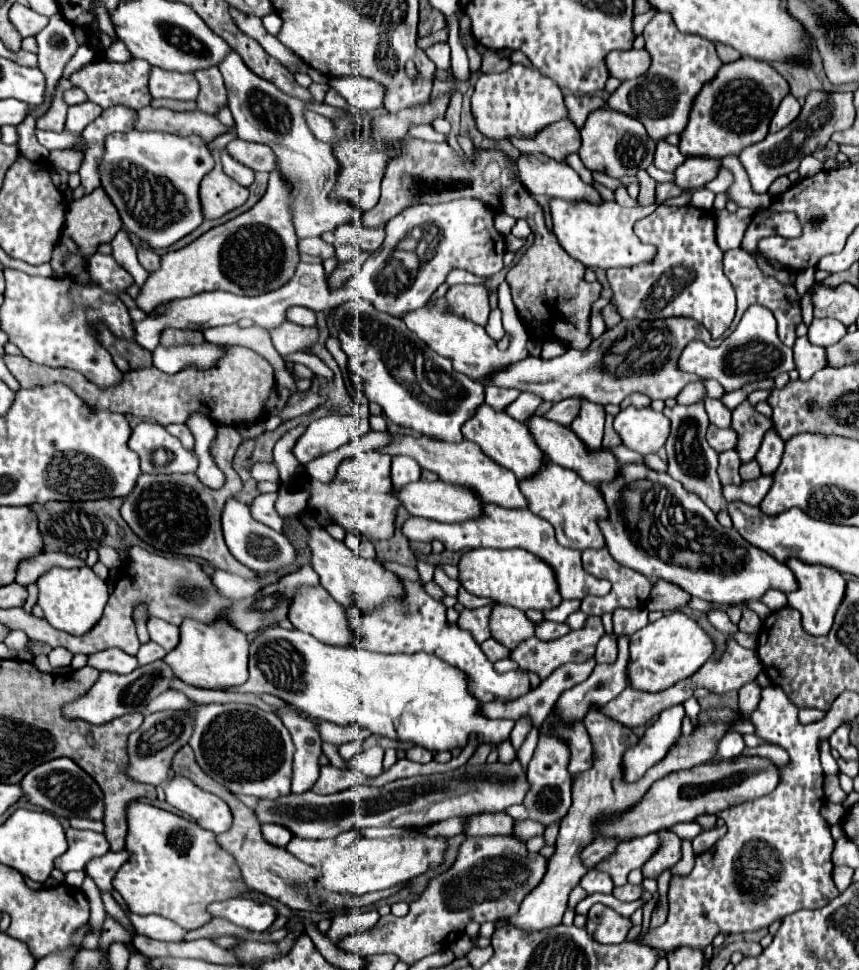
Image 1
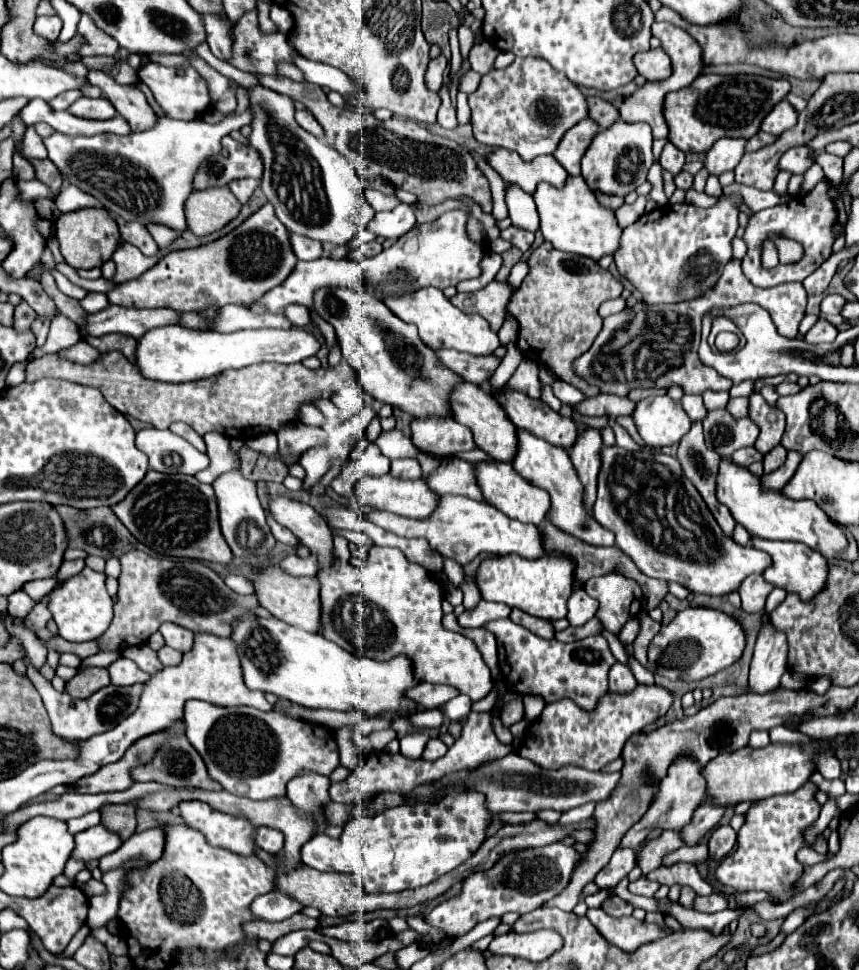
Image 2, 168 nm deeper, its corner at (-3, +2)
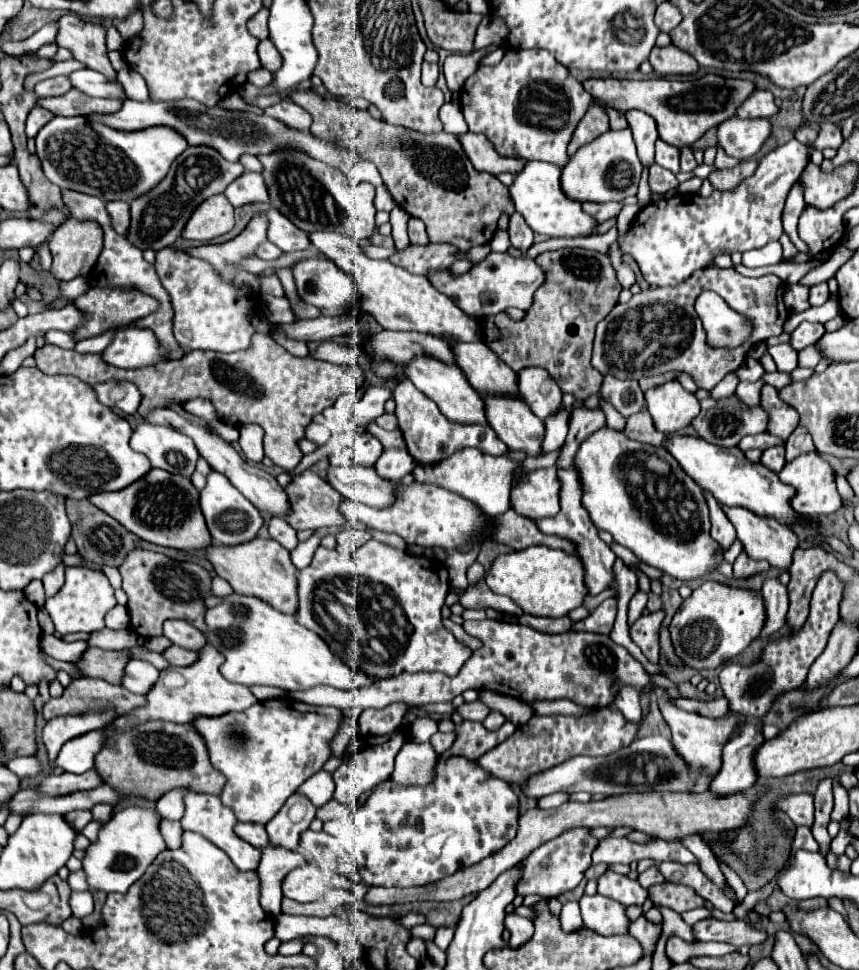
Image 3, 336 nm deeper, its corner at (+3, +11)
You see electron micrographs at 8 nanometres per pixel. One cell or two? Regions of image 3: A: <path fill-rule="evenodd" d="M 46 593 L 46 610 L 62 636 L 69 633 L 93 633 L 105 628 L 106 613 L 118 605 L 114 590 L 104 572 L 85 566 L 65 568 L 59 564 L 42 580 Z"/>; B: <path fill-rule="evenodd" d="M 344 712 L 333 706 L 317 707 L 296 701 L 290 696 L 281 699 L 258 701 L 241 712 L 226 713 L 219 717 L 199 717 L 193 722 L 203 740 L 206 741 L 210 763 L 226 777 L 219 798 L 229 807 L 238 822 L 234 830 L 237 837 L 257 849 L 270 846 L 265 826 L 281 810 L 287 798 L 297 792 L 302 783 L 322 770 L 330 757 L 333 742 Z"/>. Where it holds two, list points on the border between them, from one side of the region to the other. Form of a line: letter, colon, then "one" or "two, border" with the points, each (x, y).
A: two, border (66, 568), (63, 572), (63, 584), (55, 594), (46, 598)
B: two, border (238, 822), (258, 822), (265, 825)

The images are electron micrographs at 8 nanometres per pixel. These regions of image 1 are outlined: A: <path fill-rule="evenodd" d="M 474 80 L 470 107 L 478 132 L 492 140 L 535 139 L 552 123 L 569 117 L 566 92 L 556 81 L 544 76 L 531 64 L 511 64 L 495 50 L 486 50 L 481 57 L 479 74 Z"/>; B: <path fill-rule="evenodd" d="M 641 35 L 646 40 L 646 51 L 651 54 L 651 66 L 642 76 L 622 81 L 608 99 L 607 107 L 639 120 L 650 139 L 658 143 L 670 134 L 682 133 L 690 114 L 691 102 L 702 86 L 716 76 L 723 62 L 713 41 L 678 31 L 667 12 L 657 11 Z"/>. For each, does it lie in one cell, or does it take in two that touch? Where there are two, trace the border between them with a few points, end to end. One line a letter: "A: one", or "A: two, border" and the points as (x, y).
A: two, border (511, 64), (499, 72), (479, 74)
B: one

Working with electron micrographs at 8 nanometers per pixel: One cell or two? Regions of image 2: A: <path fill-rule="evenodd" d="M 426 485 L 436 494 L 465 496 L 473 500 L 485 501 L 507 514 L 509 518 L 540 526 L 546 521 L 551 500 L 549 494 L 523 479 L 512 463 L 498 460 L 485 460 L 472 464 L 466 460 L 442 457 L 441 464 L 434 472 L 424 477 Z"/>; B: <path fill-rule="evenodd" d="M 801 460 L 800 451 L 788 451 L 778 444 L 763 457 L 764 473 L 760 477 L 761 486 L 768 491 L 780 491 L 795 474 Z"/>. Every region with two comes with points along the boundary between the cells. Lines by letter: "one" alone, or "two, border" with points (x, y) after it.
A: two, border (472, 464), (472, 474), (484, 500)
B: two, border (788, 451), (782, 464), (773, 471), (764, 473)

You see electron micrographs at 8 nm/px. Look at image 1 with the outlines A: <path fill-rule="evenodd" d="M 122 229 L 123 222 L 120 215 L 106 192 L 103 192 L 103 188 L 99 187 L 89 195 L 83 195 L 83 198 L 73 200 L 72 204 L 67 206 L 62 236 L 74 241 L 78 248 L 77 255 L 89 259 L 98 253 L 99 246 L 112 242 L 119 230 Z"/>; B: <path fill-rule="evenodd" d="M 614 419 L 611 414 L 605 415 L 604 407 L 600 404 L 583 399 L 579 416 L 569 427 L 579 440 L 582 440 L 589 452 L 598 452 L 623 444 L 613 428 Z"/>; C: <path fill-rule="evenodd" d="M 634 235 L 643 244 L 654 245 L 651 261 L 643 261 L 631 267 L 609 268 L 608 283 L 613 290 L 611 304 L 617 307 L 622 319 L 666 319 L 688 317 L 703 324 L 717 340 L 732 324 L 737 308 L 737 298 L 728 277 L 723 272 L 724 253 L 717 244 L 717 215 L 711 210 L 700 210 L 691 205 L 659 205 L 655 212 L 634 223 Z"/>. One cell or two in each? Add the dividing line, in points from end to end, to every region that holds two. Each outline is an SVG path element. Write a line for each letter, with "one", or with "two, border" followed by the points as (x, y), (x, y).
A: one
B: two, border (605, 415), (601, 441), (603, 448)
C: one

